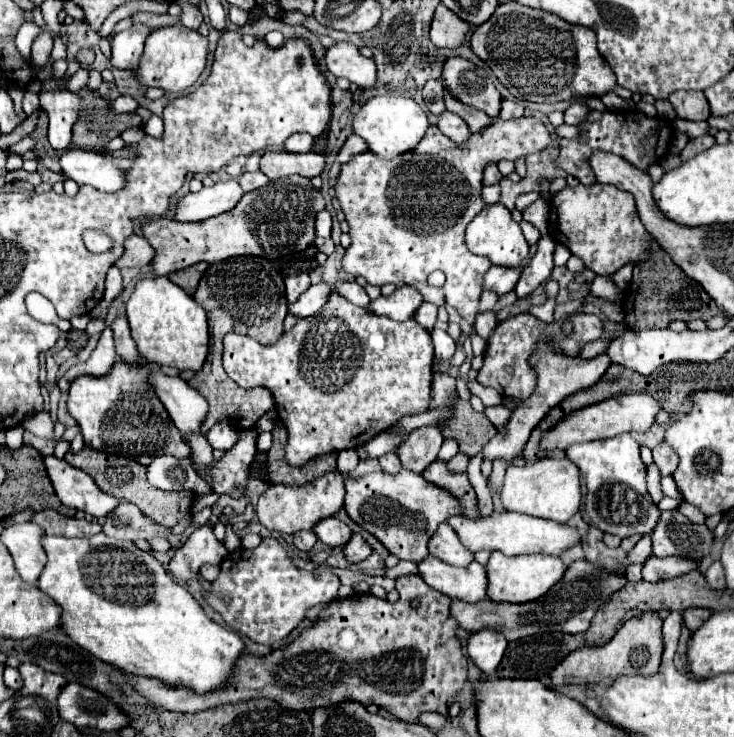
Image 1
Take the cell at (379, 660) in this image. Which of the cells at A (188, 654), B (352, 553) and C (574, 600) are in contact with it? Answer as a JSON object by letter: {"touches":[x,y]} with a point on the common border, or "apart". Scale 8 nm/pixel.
{"A":{"touches":[189,687]},"B":"apart","C":{"touches":[452,615]}}

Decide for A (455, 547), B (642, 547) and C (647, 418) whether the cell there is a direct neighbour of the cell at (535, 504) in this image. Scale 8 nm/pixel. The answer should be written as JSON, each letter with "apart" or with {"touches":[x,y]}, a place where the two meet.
{"A":"apart","B":"apart","C":{"touches":[554,454]}}

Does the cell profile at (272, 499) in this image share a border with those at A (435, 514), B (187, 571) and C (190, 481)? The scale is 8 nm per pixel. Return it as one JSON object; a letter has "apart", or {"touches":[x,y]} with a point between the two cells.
{"A":{"touches":[345,491]},"B":"apart","C":"apart"}

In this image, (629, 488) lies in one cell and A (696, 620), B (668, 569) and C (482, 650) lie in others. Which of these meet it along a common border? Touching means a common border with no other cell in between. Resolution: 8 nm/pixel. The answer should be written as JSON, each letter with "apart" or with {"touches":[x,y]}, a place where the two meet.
{"A":"apart","B":"apart","C":"apart"}

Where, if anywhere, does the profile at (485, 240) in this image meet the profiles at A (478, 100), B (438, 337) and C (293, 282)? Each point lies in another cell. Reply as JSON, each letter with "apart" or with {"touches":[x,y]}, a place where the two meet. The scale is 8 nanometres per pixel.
{"A":"apart","B":"apart","C":"apart"}

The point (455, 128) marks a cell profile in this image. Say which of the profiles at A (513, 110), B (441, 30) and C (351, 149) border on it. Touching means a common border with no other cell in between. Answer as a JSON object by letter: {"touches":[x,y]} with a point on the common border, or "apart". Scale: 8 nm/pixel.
{"A":"apart","B":"apart","C":"apart"}

